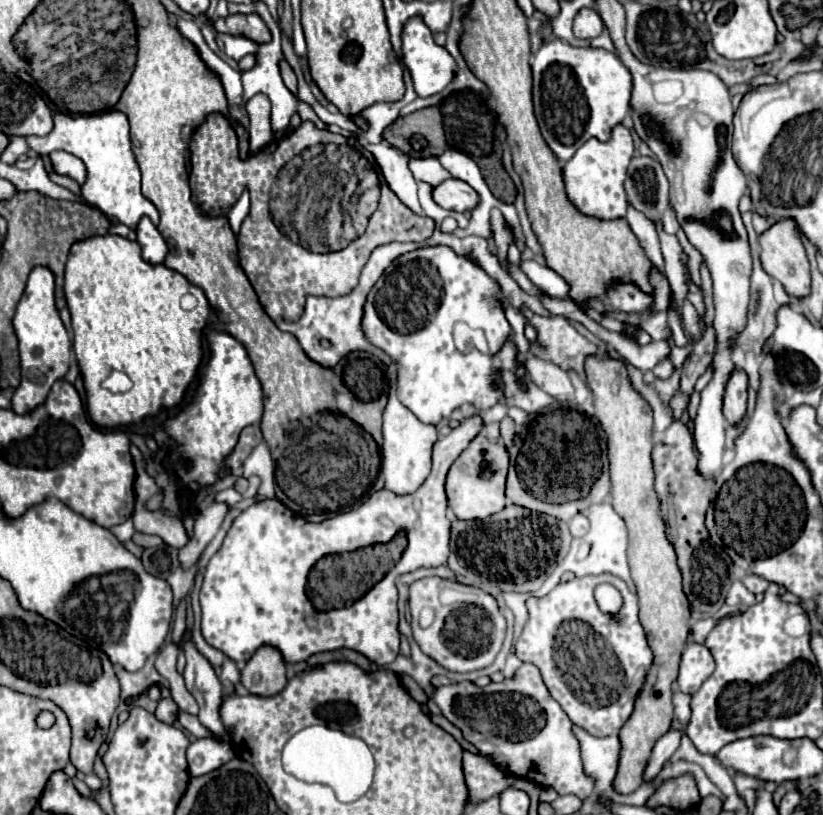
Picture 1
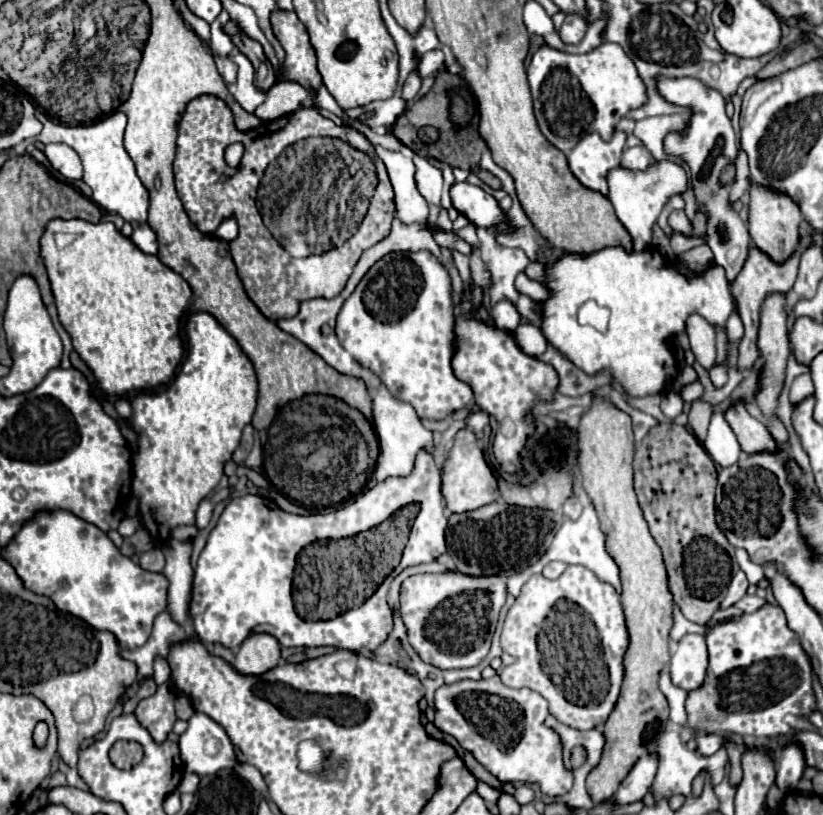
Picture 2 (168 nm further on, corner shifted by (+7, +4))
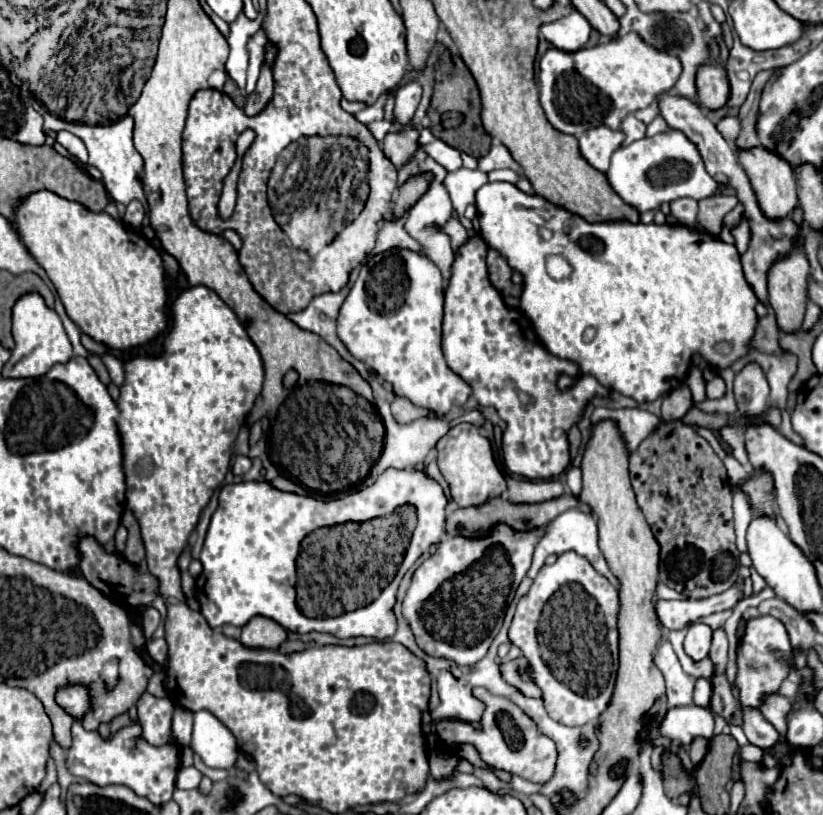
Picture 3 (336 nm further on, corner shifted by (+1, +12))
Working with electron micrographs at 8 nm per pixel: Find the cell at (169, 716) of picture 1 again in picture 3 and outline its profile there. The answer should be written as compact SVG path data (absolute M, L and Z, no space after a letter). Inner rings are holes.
M142 694L138 700L138 722L142 736L152 746L164 746L172 740L172 712L174 704L168 698Z

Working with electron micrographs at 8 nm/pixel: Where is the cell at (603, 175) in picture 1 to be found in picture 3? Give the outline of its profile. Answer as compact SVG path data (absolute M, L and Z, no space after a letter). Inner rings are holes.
M608 126L590 128L580 136L580 152L596 170L606 172L610 166L610 156L622 146L622 140L624 134L620 130L610 130Z

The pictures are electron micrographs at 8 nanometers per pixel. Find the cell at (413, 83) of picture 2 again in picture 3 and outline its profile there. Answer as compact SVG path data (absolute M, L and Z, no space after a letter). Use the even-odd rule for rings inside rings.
M404 84L398 88L396 98L394 98L394 122L396 124L408 124L418 108L422 96L422 86L420 84Z

